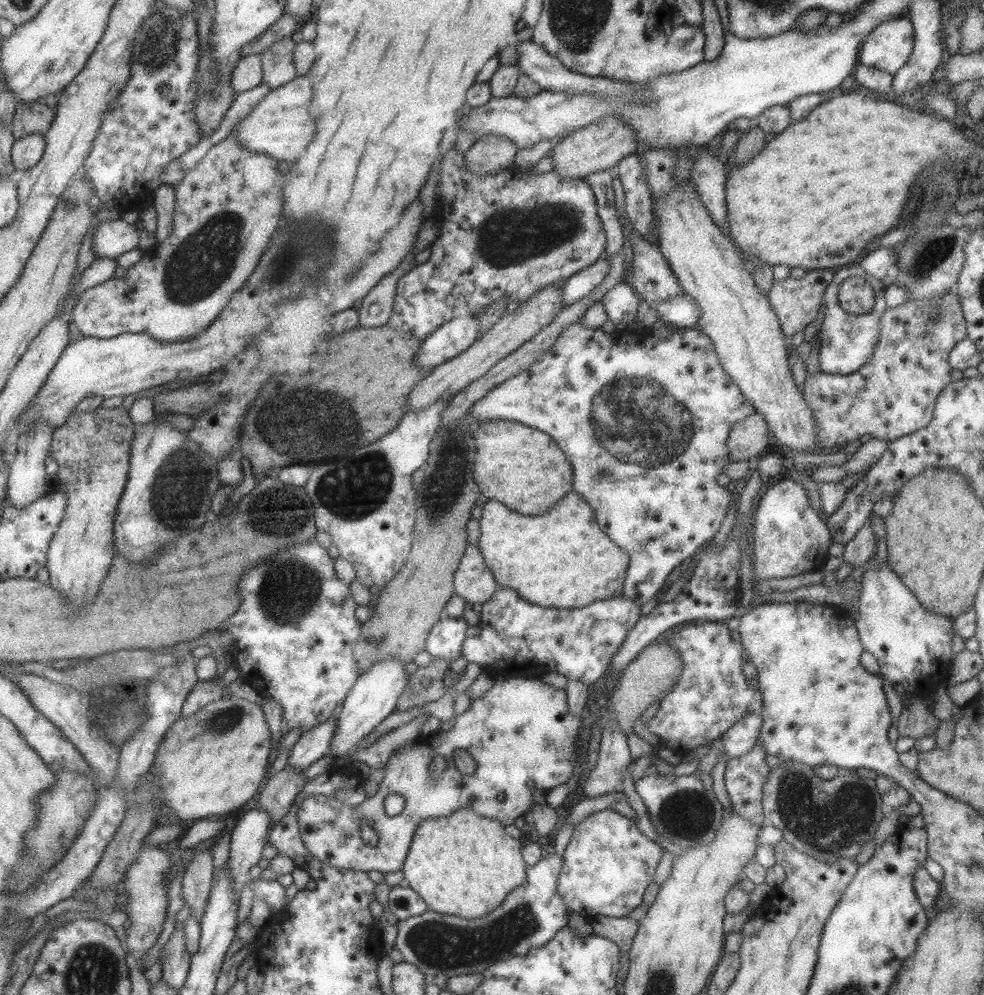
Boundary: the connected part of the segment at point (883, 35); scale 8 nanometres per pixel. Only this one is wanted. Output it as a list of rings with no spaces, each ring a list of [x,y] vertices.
[[[898,17],[875,26],[859,50],[858,65],[878,68],[893,75],[908,60],[913,49],[914,33],[906,17]]]

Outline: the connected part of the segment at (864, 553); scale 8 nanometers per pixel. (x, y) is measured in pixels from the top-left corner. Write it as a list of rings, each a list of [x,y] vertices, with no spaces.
[[[864,523],[852,540],[844,545],[841,562],[851,564],[851,570],[866,563],[869,556],[876,554],[877,540],[871,529],[871,524]]]

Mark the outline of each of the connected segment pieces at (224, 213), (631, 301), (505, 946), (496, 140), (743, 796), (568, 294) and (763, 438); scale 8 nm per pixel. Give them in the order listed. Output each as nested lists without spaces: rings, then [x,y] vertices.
[[[229,134],[225,139],[222,139],[220,142],[217,142],[214,146],[203,155],[203,158],[199,159],[199,162],[195,163],[193,169],[187,171],[185,175],[183,175],[183,179],[174,185],[174,209],[172,213],[172,229],[171,233],[164,238],[162,241],[157,242],[153,245],[149,250],[144,251],[141,254],[140,260],[130,266],[127,269],[127,274],[123,276],[123,278],[109,278],[109,280],[93,285],[89,287],[87,290],[83,291],[81,295],[79,295],[79,300],[73,306],[73,310],[71,310],[71,320],[69,322],[73,322],[75,326],[77,326],[80,336],[83,337],[97,337],[97,338],[113,338],[121,333],[139,333],[143,332],[143,334],[147,334],[149,338],[155,338],[155,340],[159,340],[161,342],[185,342],[185,340],[189,341],[189,338],[195,338],[197,334],[201,334],[205,328],[207,328],[207,324],[211,324],[215,318],[217,318],[219,312],[221,312],[221,308],[227,304],[227,300],[231,298],[231,294],[235,293],[235,290],[239,290],[241,286],[243,286],[243,282],[247,281],[247,278],[253,273],[253,268],[255,268],[255,264],[257,264],[257,260],[259,260],[259,256],[261,256],[261,252],[267,247],[269,240],[275,230],[278,228],[281,220],[281,209],[283,209],[283,202],[281,202],[280,198],[283,197],[283,174],[281,172],[277,172],[277,178],[265,178],[267,174],[271,174],[271,168],[273,168],[273,164],[271,164],[270,158],[261,158],[259,154],[249,154],[249,150],[245,150],[245,148],[237,145],[237,142],[234,142],[234,137]]]
[[[615,285],[605,292],[600,299],[606,312],[616,328],[625,327],[634,322],[637,314],[637,300],[629,285]]]
[[[555,855],[541,857],[533,866],[526,867],[525,883],[511,890],[497,908],[487,912],[481,918],[459,918],[453,914],[441,914],[427,909],[425,912],[397,921],[396,939],[393,948],[399,950],[403,961],[415,966],[428,979],[437,975],[451,977],[461,974],[475,974],[477,964],[483,962],[483,968],[493,962],[501,962],[511,955],[523,957],[537,949],[555,936],[557,930],[568,926],[568,910],[557,894],[557,877],[563,864],[562,857]]]
[[[485,136],[462,154],[467,171],[478,175],[495,174],[510,167],[517,154],[515,144],[503,136]]]
[[[760,734],[755,738],[755,746],[743,756],[729,759],[723,784],[730,798],[732,809],[749,823],[764,826],[762,813],[762,786],[769,776],[769,766],[765,763]]]
[[[598,258],[593,264],[576,272],[564,280],[561,288],[561,308],[573,304],[588,295],[606,278],[610,264],[606,259]]]
[[[754,412],[731,427],[725,442],[727,462],[747,461],[750,456],[763,452],[770,442],[771,435],[765,419]]]

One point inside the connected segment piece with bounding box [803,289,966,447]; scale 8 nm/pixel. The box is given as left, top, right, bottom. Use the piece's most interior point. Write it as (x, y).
(893, 394)

